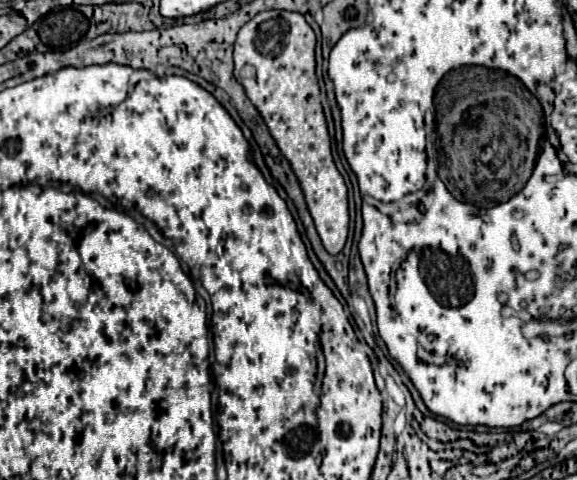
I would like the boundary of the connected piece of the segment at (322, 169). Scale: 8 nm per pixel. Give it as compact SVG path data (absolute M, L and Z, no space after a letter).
M262 11L238 33L234 73L266 121L282 155L290 161L326 251L338 255L348 237L348 191L330 153L330 135L314 71L314 49L316 35L300 13Z

